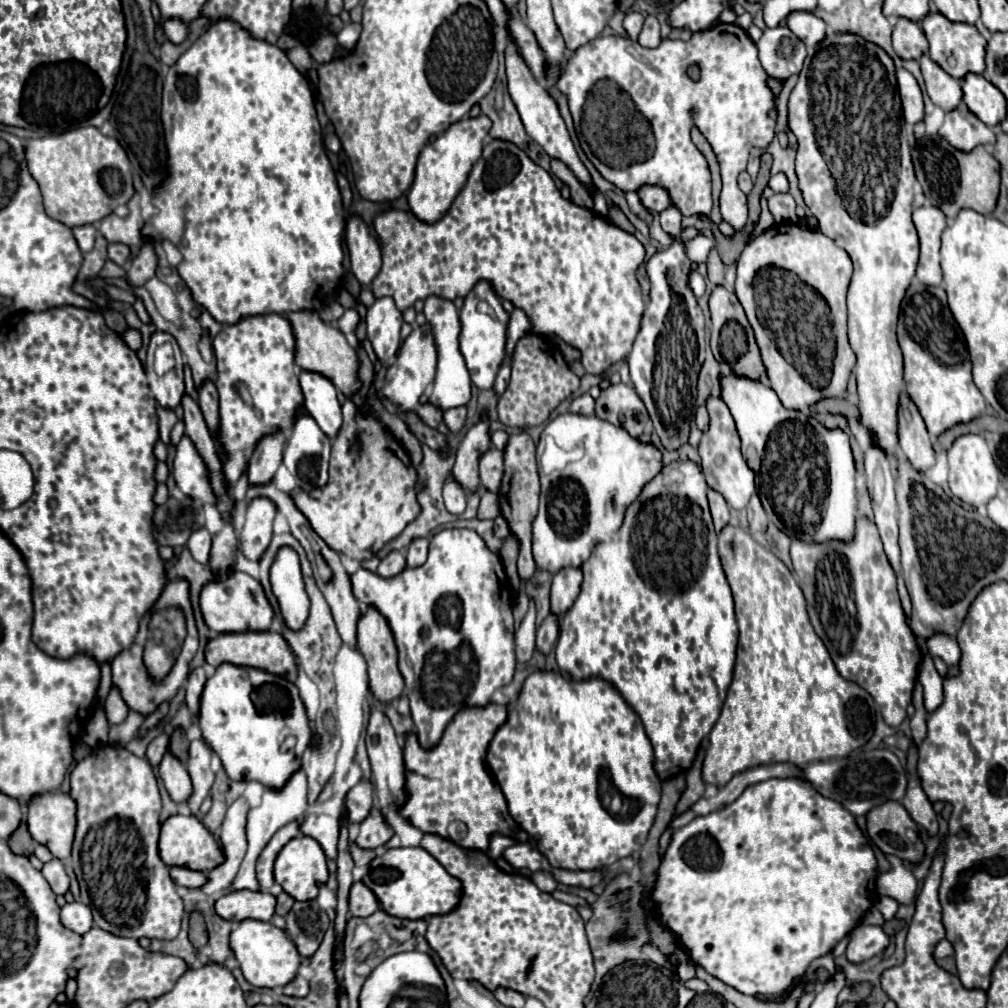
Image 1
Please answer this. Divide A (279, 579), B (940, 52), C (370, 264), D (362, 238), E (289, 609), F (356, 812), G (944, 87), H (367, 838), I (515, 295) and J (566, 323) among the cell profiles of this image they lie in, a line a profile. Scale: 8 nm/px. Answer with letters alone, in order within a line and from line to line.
A E
B
C D
F
G
H
I J

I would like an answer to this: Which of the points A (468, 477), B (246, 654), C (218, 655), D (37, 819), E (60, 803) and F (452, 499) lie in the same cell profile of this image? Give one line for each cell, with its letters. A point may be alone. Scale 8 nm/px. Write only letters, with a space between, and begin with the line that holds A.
A
B C
D E
F

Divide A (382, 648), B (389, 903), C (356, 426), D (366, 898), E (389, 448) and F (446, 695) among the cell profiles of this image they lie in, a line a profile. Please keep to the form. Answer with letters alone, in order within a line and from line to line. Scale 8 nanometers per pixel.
A
B
C E
D
F

